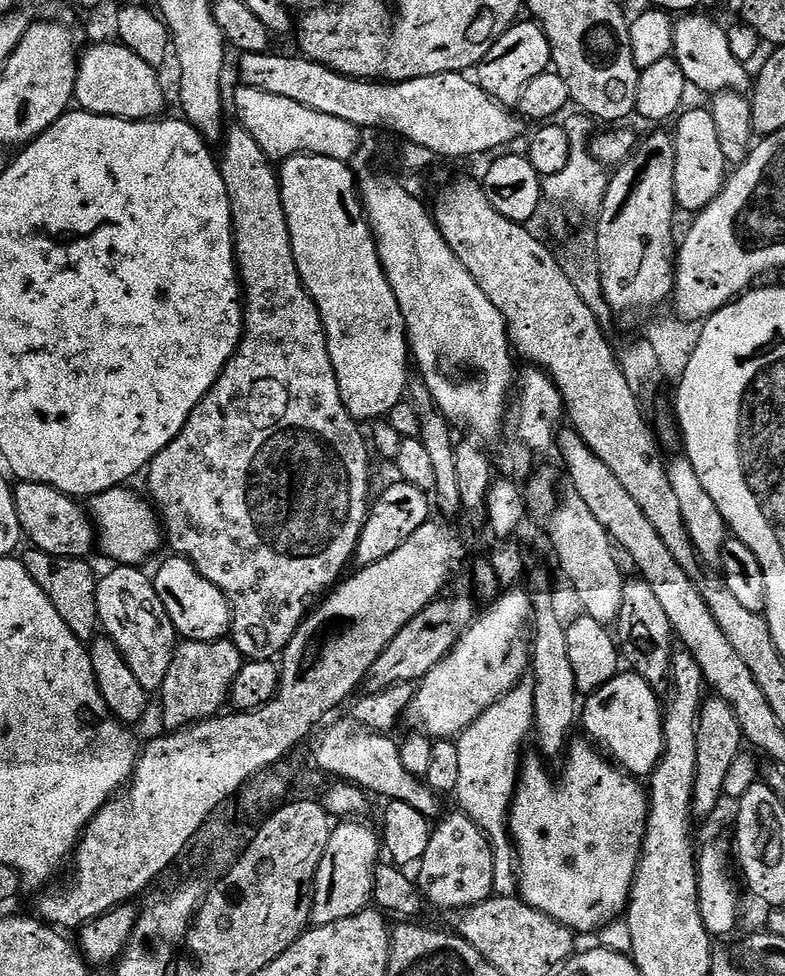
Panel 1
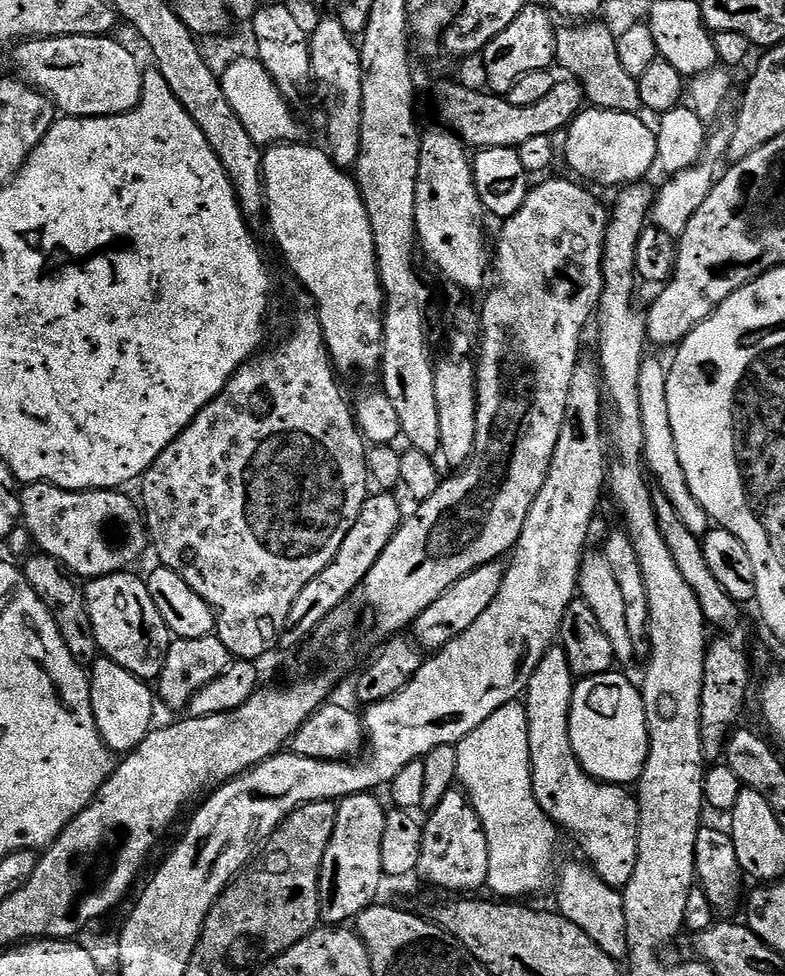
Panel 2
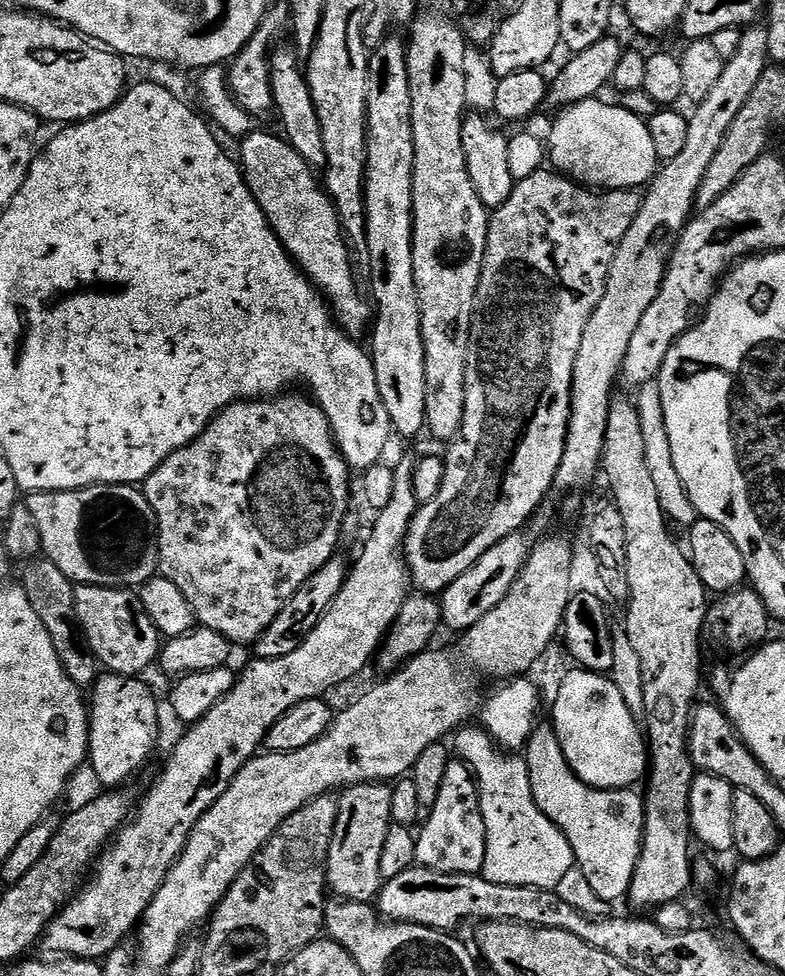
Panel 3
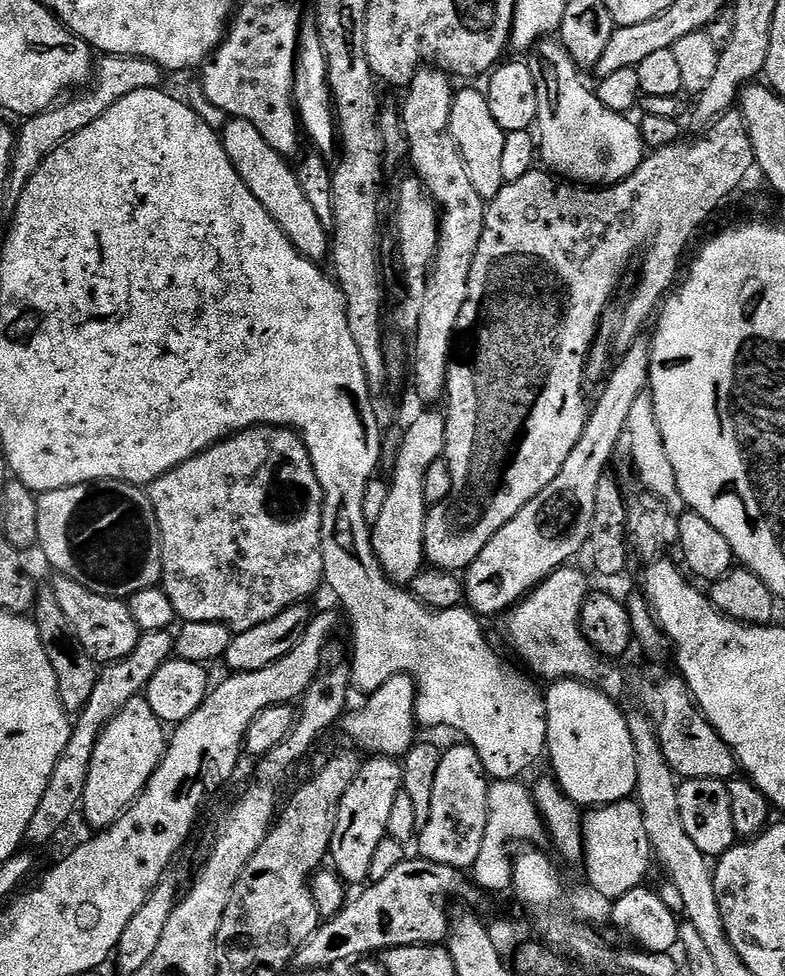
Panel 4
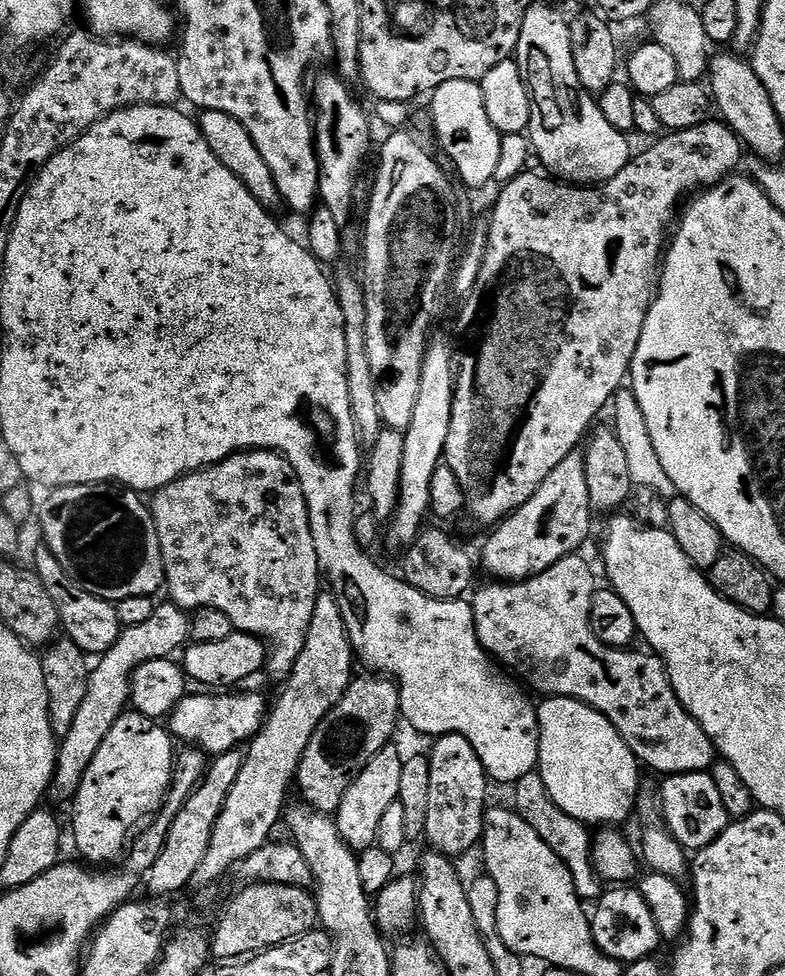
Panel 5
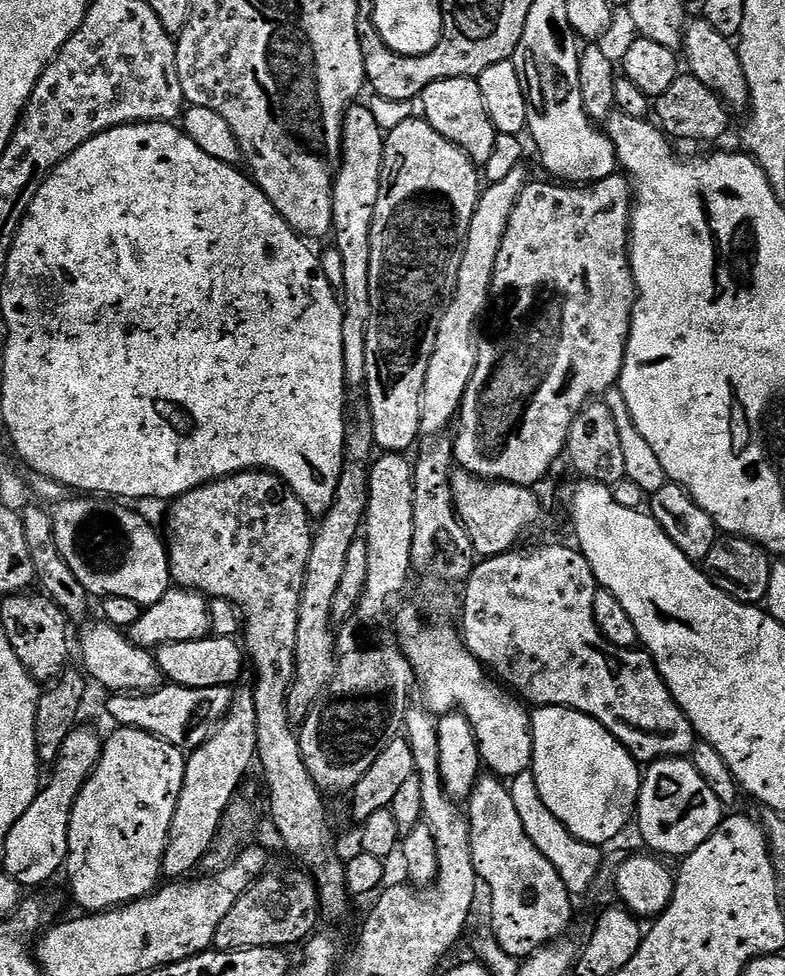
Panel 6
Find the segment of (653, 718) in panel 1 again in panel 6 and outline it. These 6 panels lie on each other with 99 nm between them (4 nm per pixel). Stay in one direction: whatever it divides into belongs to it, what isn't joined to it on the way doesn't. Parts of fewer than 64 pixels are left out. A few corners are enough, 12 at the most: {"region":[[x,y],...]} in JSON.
{"region":[[537,707],[532,766],[547,809],[607,846],[642,768],[606,726]]}

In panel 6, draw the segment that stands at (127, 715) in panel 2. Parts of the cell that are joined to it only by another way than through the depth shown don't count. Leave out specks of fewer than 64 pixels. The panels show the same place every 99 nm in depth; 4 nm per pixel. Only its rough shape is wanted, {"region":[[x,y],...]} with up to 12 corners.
{"region":[[117,727],[69,822],[88,914],[157,891],[181,749]]}

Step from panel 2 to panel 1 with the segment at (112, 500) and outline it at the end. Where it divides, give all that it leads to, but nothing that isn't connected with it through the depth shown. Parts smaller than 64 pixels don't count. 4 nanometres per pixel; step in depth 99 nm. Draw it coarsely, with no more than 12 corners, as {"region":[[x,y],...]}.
{"region":[[17,483],[18,522],[48,558],[84,558],[94,521],[79,499]]}

